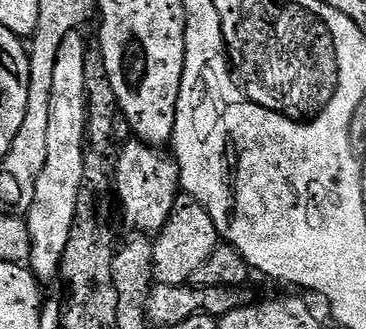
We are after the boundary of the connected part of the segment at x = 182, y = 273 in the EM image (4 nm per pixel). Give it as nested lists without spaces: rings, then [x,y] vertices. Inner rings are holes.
[[[180,194],[172,206],[172,214],[162,231],[157,233],[154,246],[154,279],[159,284],[189,284],[192,274],[212,258],[220,237],[212,222],[212,214],[196,202],[196,198]]]

